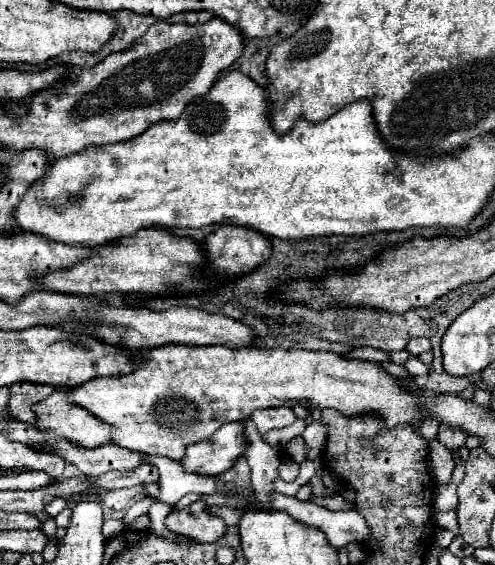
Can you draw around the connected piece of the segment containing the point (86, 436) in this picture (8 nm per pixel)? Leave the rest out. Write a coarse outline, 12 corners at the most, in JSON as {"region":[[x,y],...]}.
{"region":[[56,389],[32,405],[36,427],[86,449],[110,443],[110,425]]}

